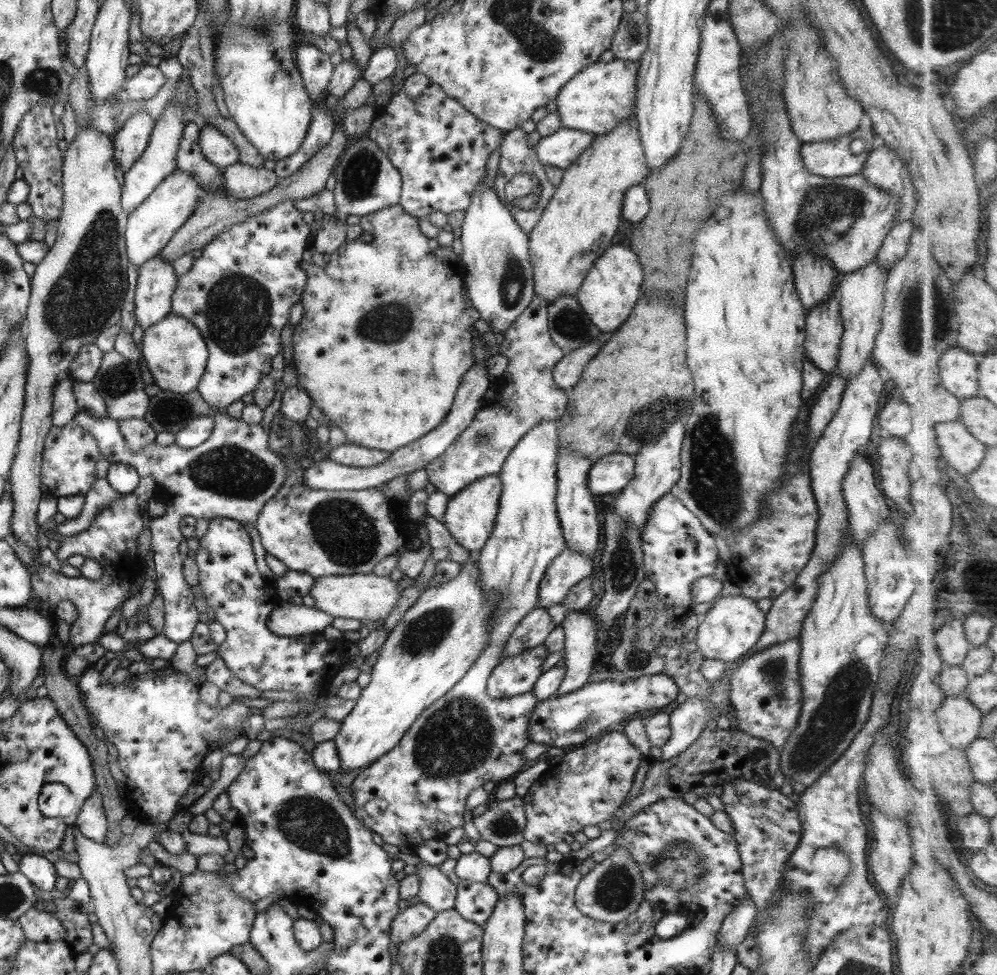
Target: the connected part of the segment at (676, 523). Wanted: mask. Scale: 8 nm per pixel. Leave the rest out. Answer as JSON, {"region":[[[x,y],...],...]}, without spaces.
{"region":[[[668,492],[651,506],[645,527],[640,532],[640,540],[644,578],[653,582],[664,606],[691,606],[691,583],[698,578],[711,576],[715,569],[718,551],[711,534]]]}

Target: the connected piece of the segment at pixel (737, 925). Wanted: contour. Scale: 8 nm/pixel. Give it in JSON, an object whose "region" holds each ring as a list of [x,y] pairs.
{"region":[[[745,892],[745,900],[739,906],[735,906],[723,919],[717,931],[718,946],[734,952],[734,949],[745,939],[745,934],[756,914],[757,908],[749,898],[749,894]]]}

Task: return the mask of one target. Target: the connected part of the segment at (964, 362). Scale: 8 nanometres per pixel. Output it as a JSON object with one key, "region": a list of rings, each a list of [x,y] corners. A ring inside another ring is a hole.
{"region":[[[955,346],[943,354],[940,362],[941,382],[957,398],[975,398],[980,395],[979,358]]]}

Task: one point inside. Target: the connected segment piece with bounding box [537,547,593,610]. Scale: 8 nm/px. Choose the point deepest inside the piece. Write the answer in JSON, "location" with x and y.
{"location":[566,569]}

